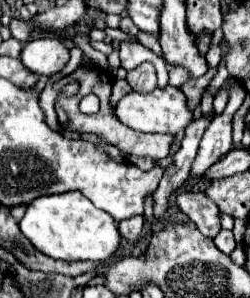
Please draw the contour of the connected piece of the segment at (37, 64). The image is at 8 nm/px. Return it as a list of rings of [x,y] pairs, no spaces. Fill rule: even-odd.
[[[43,37],[29,41],[21,51],[21,63],[35,75],[55,75],[69,61],[69,49],[59,39]]]

